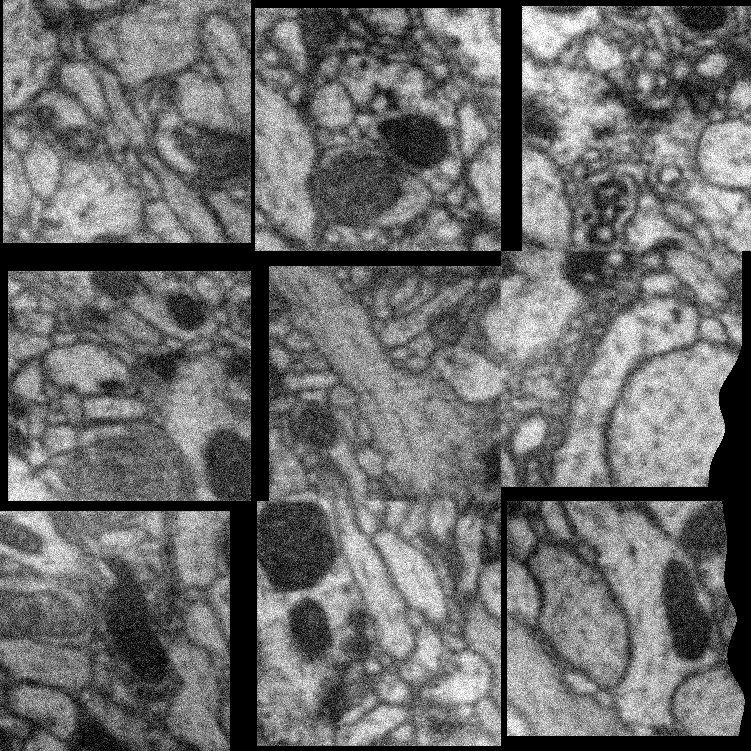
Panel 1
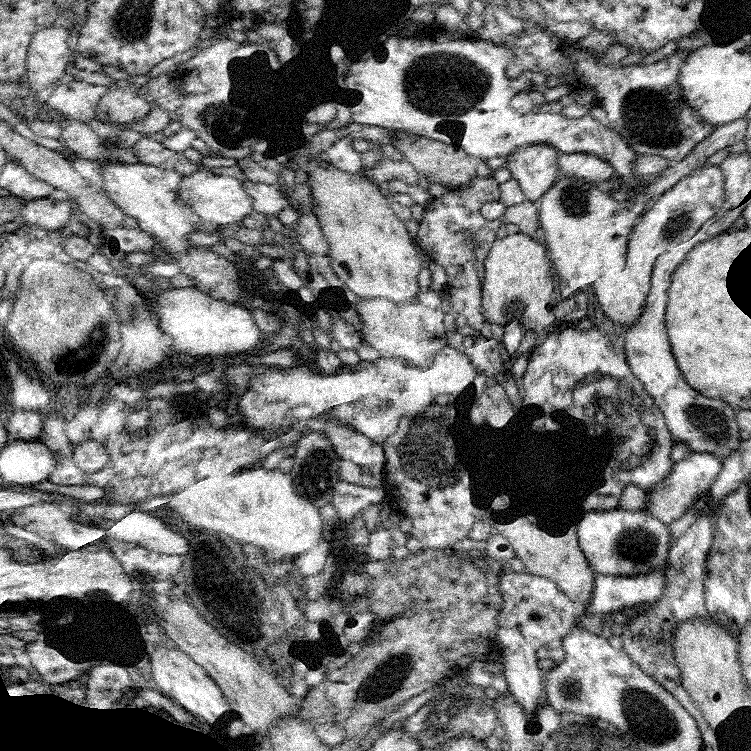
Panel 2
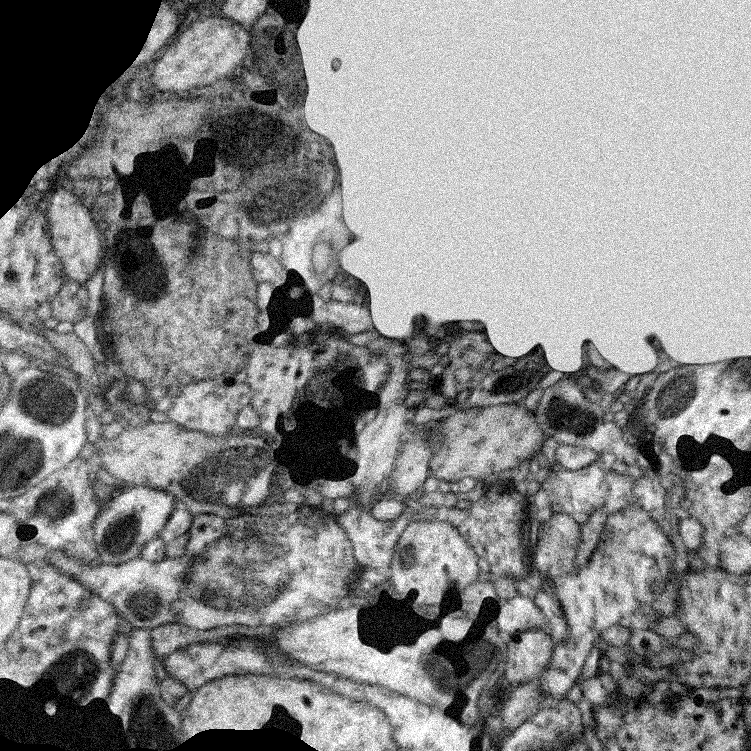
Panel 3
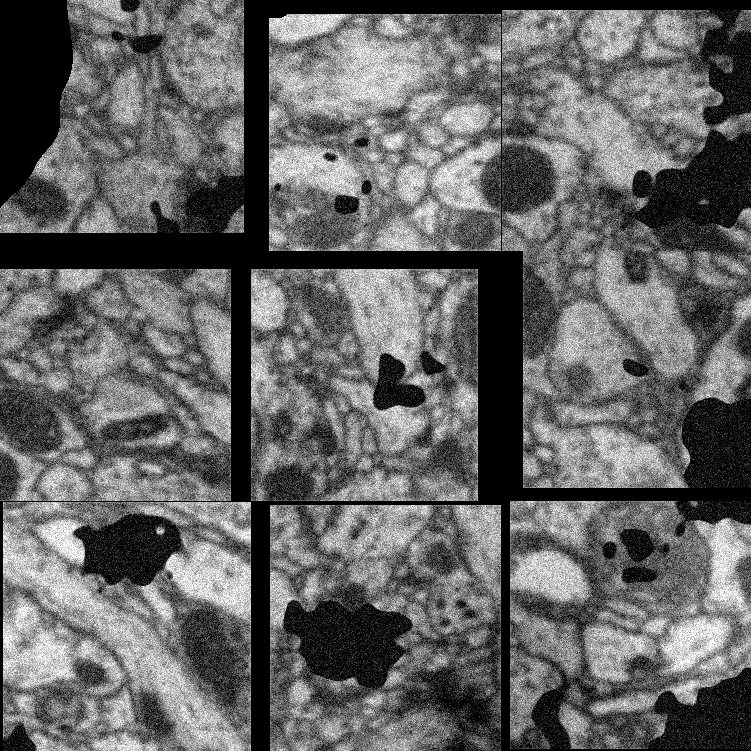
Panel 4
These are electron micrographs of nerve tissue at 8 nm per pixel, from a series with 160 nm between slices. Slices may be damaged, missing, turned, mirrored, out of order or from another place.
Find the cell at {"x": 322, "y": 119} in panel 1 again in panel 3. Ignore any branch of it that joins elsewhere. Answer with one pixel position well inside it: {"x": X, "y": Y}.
{"x": 737, "y": 555}

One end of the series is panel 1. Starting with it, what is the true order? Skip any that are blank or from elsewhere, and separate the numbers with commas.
1, 4, 2, 3

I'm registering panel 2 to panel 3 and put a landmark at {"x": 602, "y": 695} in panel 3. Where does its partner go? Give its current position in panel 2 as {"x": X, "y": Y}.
{"x": 585, "y": 90}

